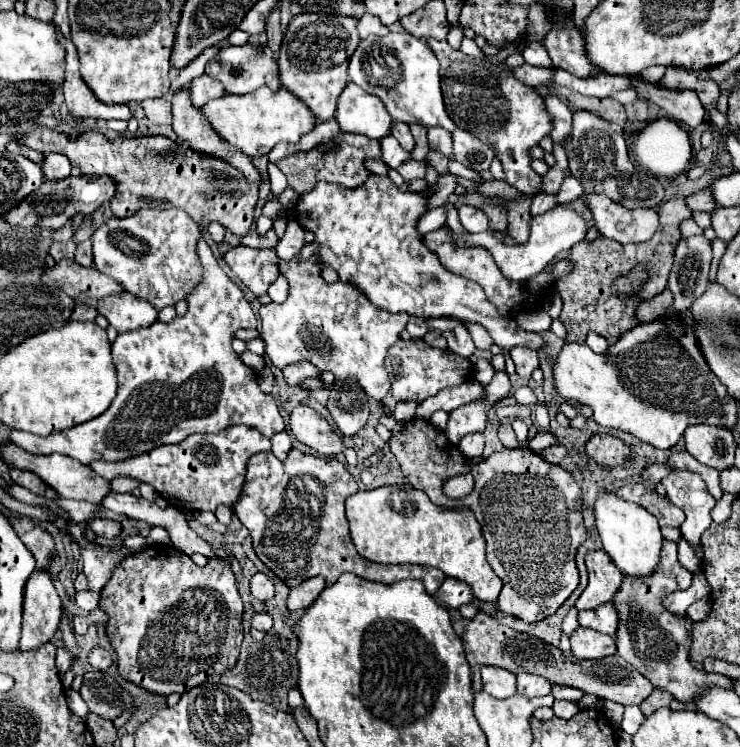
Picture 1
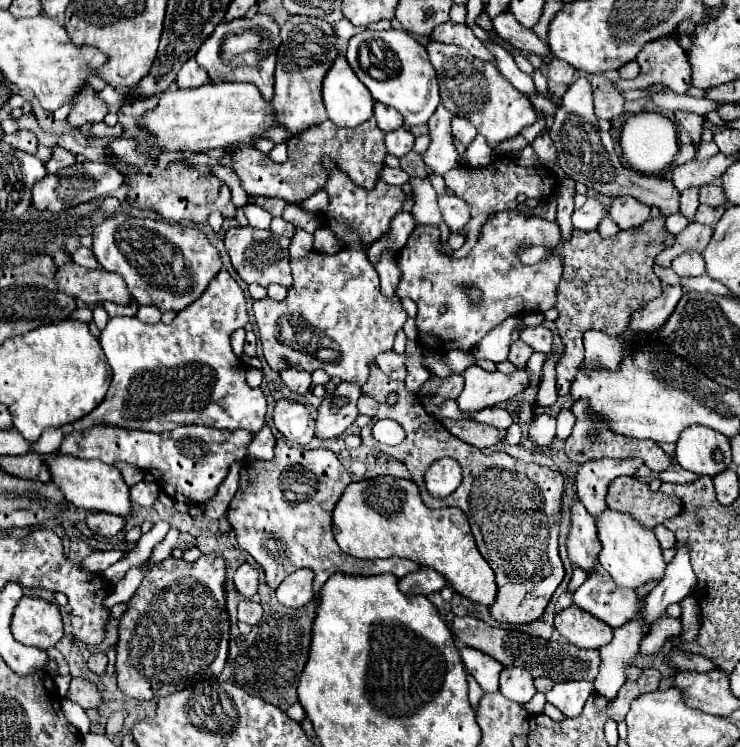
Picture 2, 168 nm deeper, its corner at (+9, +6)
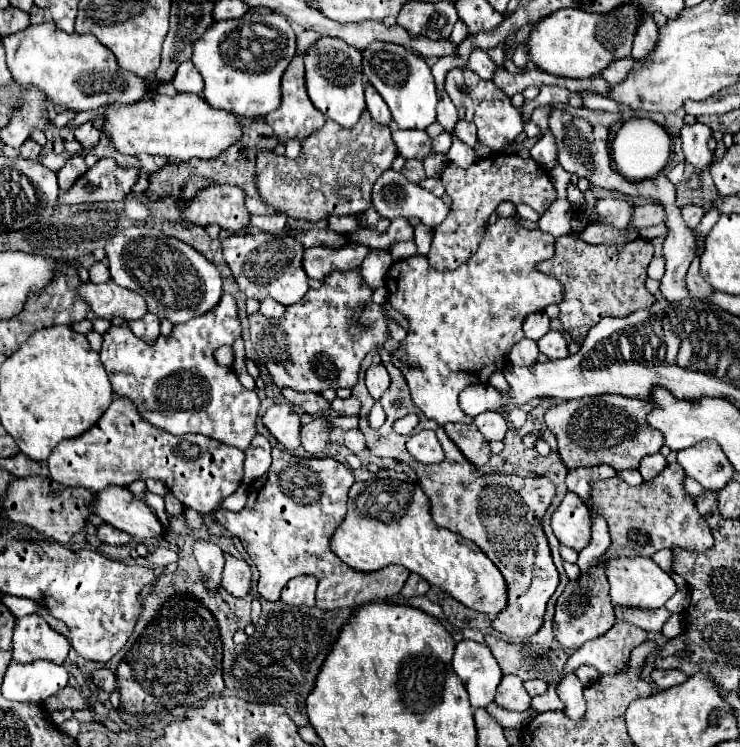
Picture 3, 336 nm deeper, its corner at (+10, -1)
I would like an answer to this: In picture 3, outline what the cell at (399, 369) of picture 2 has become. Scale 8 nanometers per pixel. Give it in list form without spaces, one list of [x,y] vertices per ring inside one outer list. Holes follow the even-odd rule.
[[[376,365],[366,371],[366,387],[368,387],[368,393],[376,401],[382,397],[382,393],[388,389],[388,385],[390,385],[390,375],[384,365]]]

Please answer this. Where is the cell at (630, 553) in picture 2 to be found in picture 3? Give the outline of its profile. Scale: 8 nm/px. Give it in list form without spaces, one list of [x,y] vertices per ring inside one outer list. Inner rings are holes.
[[[618,557],[608,563],[610,581],[610,601],[614,607],[638,607],[638,609],[658,609],[678,591],[674,579],[662,571],[648,557]]]

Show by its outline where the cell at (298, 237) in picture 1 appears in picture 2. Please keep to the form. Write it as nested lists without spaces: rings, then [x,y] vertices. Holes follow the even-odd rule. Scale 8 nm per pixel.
[[[297,228],[295,234],[293,234],[293,238],[291,238],[291,244],[289,244],[291,258],[301,258],[301,256],[305,256],[311,250],[313,250],[313,236],[307,234],[305,230]]]

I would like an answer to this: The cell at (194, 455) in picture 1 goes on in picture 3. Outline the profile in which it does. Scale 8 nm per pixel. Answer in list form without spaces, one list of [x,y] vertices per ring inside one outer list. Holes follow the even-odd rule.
[[[114,395],[114,401],[100,421],[84,435],[62,441],[48,459],[50,477],[62,485],[102,491],[110,485],[128,487],[138,479],[160,479],[186,507],[208,515],[232,495],[244,475],[244,451],[220,445],[204,435],[172,435],[140,417],[128,397]]]

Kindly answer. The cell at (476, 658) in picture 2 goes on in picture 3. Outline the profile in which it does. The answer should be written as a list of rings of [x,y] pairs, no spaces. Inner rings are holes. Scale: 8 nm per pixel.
[[[466,639],[456,643],[452,667],[464,683],[474,709],[486,707],[494,701],[494,693],[502,679],[502,671],[486,645]]]

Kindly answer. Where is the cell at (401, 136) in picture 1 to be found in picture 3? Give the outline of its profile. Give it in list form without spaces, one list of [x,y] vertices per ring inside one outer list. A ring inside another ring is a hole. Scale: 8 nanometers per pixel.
[[[366,83],[364,95],[366,95],[366,107],[368,107],[370,115],[372,115],[376,121],[380,121],[380,123],[390,125],[390,123],[392,123],[392,117],[390,117],[390,113],[388,113],[388,105],[384,103],[384,99],[380,97],[380,93],[378,93],[370,83]]]

